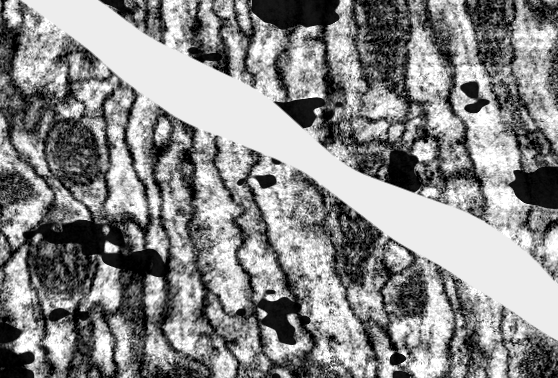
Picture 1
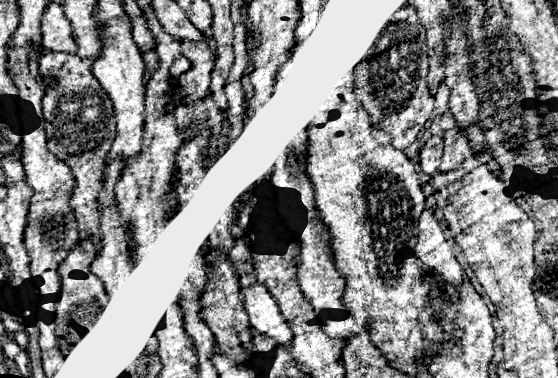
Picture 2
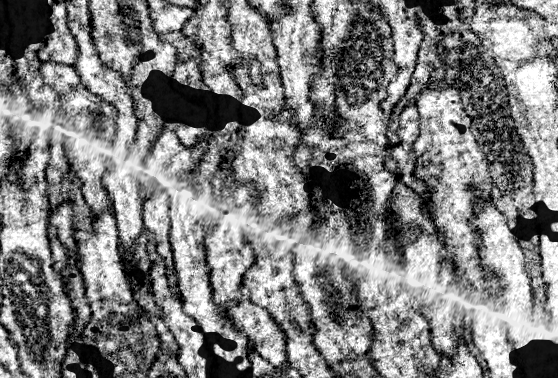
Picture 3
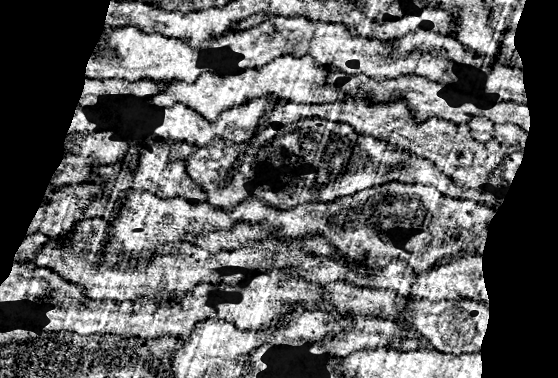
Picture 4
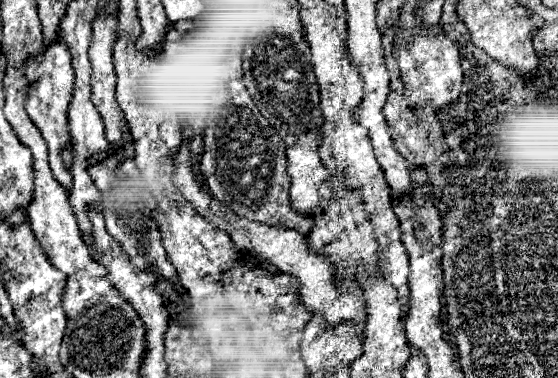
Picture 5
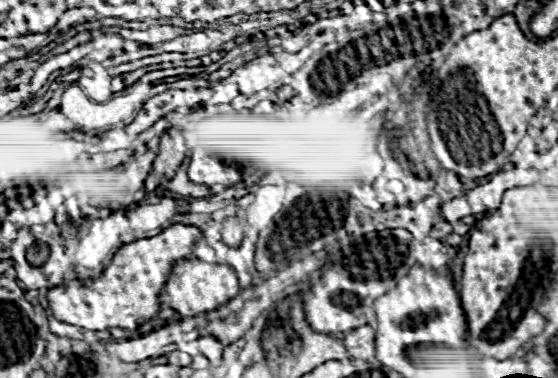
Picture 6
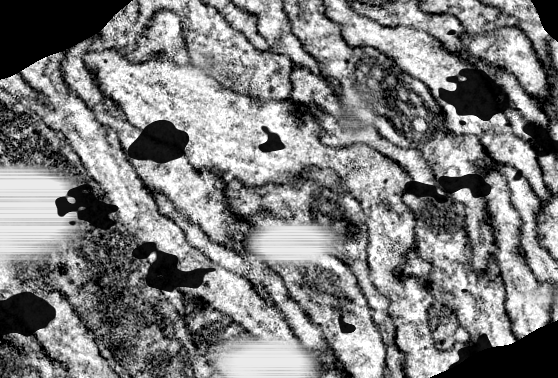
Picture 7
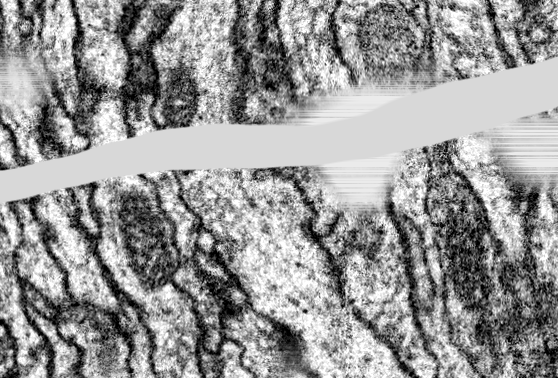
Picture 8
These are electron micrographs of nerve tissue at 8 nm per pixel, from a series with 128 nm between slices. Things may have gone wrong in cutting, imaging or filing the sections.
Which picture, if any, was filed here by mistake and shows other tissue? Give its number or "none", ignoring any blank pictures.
6

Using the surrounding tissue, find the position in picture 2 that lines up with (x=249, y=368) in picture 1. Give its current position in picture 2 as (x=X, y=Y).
(x=279, y=372)

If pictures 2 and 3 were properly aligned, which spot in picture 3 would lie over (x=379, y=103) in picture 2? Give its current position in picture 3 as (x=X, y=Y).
(x=350, y=85)

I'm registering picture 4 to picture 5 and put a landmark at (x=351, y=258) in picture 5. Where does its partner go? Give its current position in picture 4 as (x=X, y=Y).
(x=195, y=243)

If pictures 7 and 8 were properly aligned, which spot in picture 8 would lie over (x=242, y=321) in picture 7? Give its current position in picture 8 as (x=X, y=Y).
(x=359, y=37)

